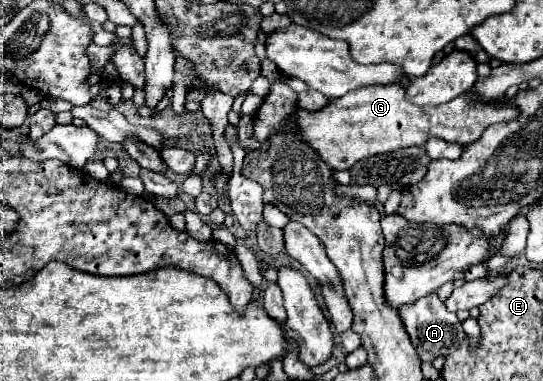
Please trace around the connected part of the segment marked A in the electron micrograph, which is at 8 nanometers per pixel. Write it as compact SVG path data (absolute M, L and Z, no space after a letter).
M430 293L428 297L420 297L420 301L414 301L412 305L402 305L398 313L422 361L432 361L438 355L452 353L454 349L458 349L460 341L464 339L460 319L456 317L456 313L448 313L448 309L444 309L444 301L436 293Z

